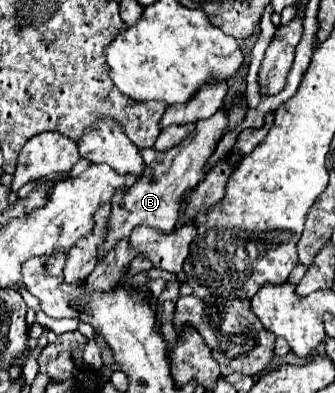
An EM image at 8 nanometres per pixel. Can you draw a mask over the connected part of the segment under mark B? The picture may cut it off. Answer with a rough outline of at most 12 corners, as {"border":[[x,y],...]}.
{"border":[[227,111],[167,153],[139,149],[145,173],[111,201],[109,247],[139,225],[171,233],[203,179]]}

